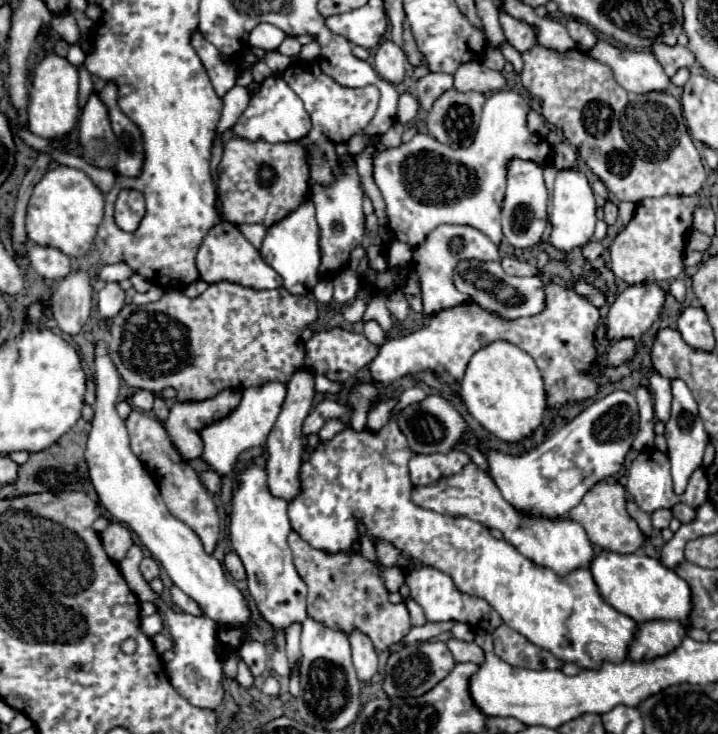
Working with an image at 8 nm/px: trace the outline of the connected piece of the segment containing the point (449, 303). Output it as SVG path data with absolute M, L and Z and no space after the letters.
M452 224L438 226L436 230L428 234L422 246L414 248L412 268L420 284L420 290L422 290L424 314L430 316L430 314L436 314L440 310L446 310L446 308L452 308L452 306L458 306L470 300L468 296L458 292L452 282L452 272L456 264L462 260L482 260L482 262L500 260L500 252L498 252L498 246L488 236L484 236L480 230L472 226L452 226Z

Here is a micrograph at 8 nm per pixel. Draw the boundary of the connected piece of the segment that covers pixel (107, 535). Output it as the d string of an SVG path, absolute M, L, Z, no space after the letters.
M112 522L100 536L102 536L102 542L104 542L106 554L114 562L120 562L130 548L130 530L120 522Z

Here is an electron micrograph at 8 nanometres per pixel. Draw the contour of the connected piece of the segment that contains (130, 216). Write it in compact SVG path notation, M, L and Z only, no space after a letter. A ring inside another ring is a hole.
M122 190L116 204L114 204L114 218L116 224L126 230L134 232L144 218L144 196L136 190Z

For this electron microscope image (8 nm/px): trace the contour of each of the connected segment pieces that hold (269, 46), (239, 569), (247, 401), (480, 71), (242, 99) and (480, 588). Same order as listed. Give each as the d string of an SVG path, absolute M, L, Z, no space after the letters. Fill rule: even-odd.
M264 22L264 24L258 24L258 26L250 32L248 44L254 46L254 48L262 48L262 50L270 52L270 50L276 50L276 48L282 44L284 38L286 38L286 34L284 34L280 28L276 28L276 26Z
M228 552L224 556L224 570L234 578L234 580L246 580L246 570L240 562L240 558L236 556L236 552Z
M268 382L262 386L244 390L242 402L230 416L226 416L220 422L214 422L202 430L202 440L204 440L202 458L204 458L204 462L212 470L216 470L220 476L228 476L234 470L234 462L240 452L244 452L246 448L252 448L252 446L266 444L266 438L278 420L284 400L286 400L286 384L280 384L280 382Z
M468 62L456 70L454 88L460 92L474 90L480 94L492 94L506 88L506 78L500 72L490 70L480 62Z
M234 86L232 90L226 92L224 100L224 110L222 110L222 118L218 124L216 132L226 132L228 128L232 128L236 124L236 120L242 116L242 112L246 110L248 102L250 102L250 92L242 86Z
M394 416L380 432L370 432L370 430L354 432L352 428L344 428L344 430L342 430L336 438L332 438L330 442L320 442L320 444L318 444L318 448L314 450L314 454L310 456L310 460L304 462L302 468L300 468L302 492L300 492L298 498L294 498L294 500L288 504L288 516L290 516L292 528L294 528L312 548L318 548L318 550L324 550L324 552L340 552L340 550L350 550L352 544L360 538L360 534L358 534L358 530L356 530L356 518L360 518L360 520L366 524L366 530L368 530L368 534L370 534L372 540L376 540L376 538L388 540L388 542L392 542L396 548L400 548L406 556L418 560L418 564L410 566L408 570L420 568L420 566L432 566L432 568L438 568L438 570L446 572L448 576L452 576L454 584L456 584L462 592L466 592L466 594L470 594L470 596L480 596L480 598L484 598L484 600L500 614L500 618L502 618L504 624L508 624L510 628L514 628L516 632L520 632L520 634L522 634L524 638L528 638L532 644L536 644L536 646L540 646L540 648L552 652L558 660L562 660L562 662L574 662L574 664L576 664L578 668L582 668L582 670L600 668L600 664L604 664L604 660L612 660L612 662L626 660L626 658L628 658L628 644L632 644L632 636L636 636L638 624L636 624L630 616L624 616L622 612L618 612L616 608L612 608L612 606L600 596L600 592L598 592L598 588L596 588L596 582L594 582L594 578L592 578L592 572L590 572L588 568L574 570L574 572L570 572L568 576L558 576L558 574L552 572L550 568L538 566L536 562L532 562L532 560L528 560L526 556L522 556L522 554L520 554L512 544L508 544L506 540L496 540L486 526L482 526L482 524L478 524L478 522L472 522L472 520L468 520L468 518L452 518L452 516L444 516L444 514L438 514L438 512L432 512L432 510L424 510L424 508L416 506L416 504L410 500L412 482L410 482L410 474L408 474L408 460L410 460L414 454L410 452L408 442L406 442L404 434L400 432L396 420L398 420L398 418Z

